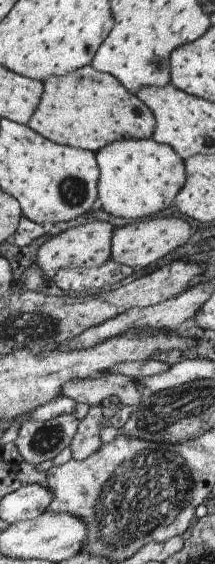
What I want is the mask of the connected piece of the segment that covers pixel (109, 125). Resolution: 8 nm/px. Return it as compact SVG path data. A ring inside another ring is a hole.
M83 66L67 75L49 76L42 82L42 94L27 127L56 144L93 154L116 141L151 138L155 128L152 113L108 73Z

